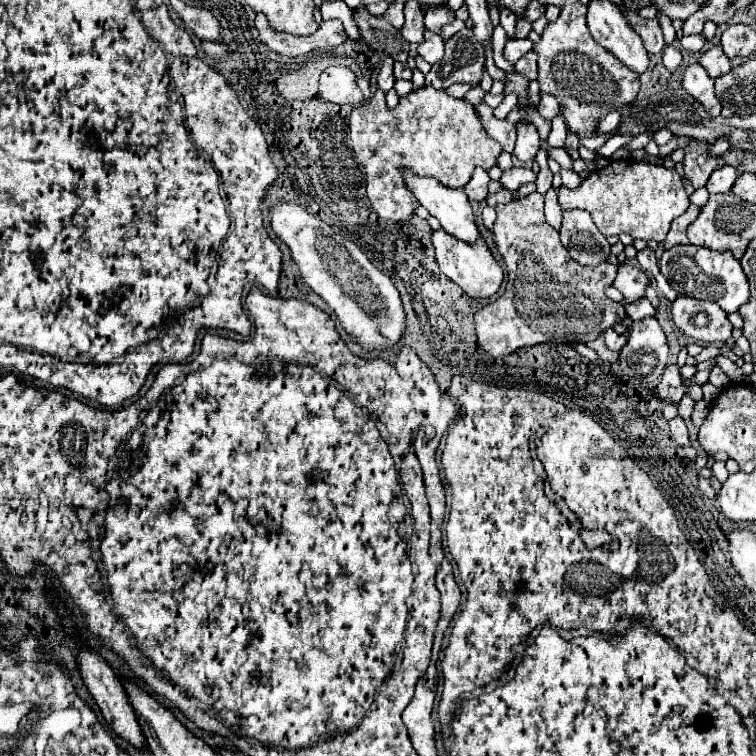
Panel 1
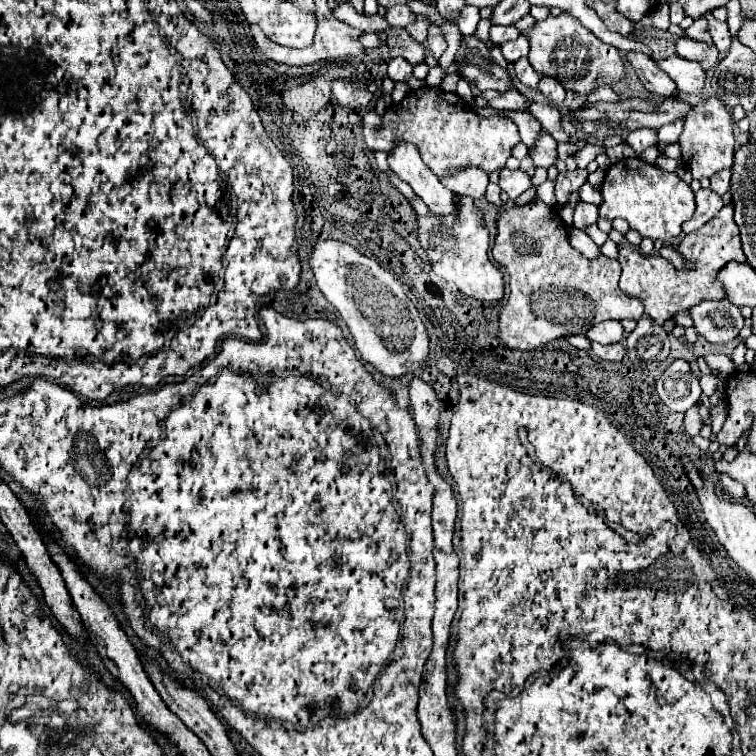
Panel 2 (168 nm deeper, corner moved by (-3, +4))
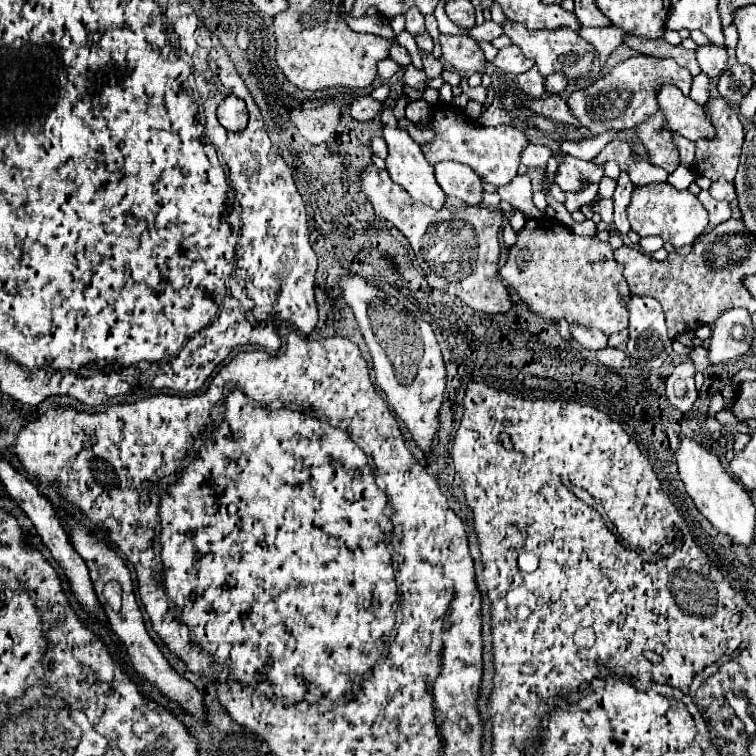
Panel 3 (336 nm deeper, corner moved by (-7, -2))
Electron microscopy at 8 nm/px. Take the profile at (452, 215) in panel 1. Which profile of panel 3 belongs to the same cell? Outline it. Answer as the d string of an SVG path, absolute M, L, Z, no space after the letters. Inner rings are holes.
M383 107L381 109L381 121L385 123L385 129L383 129L383 139L387 141L387 149L389 149L389 155L385 159L387 163L387 171L391 175L391 179L401 185L415 201L421 201L423 205L431 207L431 209L441 209L445 205L445 199L447 195L443 193L443 189L437 185L437 181L434 174L434 167L431 167L427 163L427 159L423 157L421 153L421 147L409 137L409 133L405 129L399 129L397 127L397 119L393 117L393 111L391 107Z

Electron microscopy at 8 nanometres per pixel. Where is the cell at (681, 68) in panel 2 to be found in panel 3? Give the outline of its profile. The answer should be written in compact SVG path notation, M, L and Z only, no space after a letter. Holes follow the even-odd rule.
M649 55L629 57L627 61L619 63L609 73L599 77L595 83L575 91L569 97L569 109L575 113L581 125L589 127L595 135L603 133L605 129L633 129L641 121L647 121L647 117L653 117L659 111L655 95L657 89L665 83L673 83L685 95L689 95L693 75L687 69L679 67L673 59L659 59Z

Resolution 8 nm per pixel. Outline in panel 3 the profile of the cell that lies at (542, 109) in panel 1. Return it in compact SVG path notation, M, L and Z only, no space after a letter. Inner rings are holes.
M555 73L555 75L549 75L545 79L545 87L547 87L547 93L563 93L565 87L567 87L567 79L561 75L561 73Z

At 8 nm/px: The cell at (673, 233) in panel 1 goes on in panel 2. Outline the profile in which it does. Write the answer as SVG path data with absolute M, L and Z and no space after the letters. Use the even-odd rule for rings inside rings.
M699 189L695 193L695 201L697 201L695 215L683 225L683 233L691 233L691 231L703 227L723 207L721 197L717 193L713 193L711 189Z

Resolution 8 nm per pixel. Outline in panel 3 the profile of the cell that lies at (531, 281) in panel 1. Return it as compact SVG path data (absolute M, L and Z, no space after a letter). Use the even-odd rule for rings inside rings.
M553 217L529 219L525 227L517 231L517 241L509 249L499 273L529 311L549 323L567 319L571 325L587 325L607 335L629 325L627 297L631 297L631 293L609 243L575 235Z

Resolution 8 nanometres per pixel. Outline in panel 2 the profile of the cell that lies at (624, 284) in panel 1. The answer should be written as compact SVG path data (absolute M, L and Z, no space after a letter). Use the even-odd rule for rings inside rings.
M725 205L711 221L707 221L701 229L695 229L687 233L681 243L677 245L677 251L685 261L691 261L695 269L691 271L677 271L671 261L663 259L661 255L643 255L639 249L631 249L631 245L619 245L619 263L623 267L619 285L629 295L635 295L643 301L645 313L655 319L655 323L665 323L667 319L673 319L679 311L689 311L691 307L699 305L701 301L719 301L725 299L727 293L723 291L723 285L717 283L717 273L729 263L745 263L745 253L741 249L739 239L739 227L733 221L733 207Z

